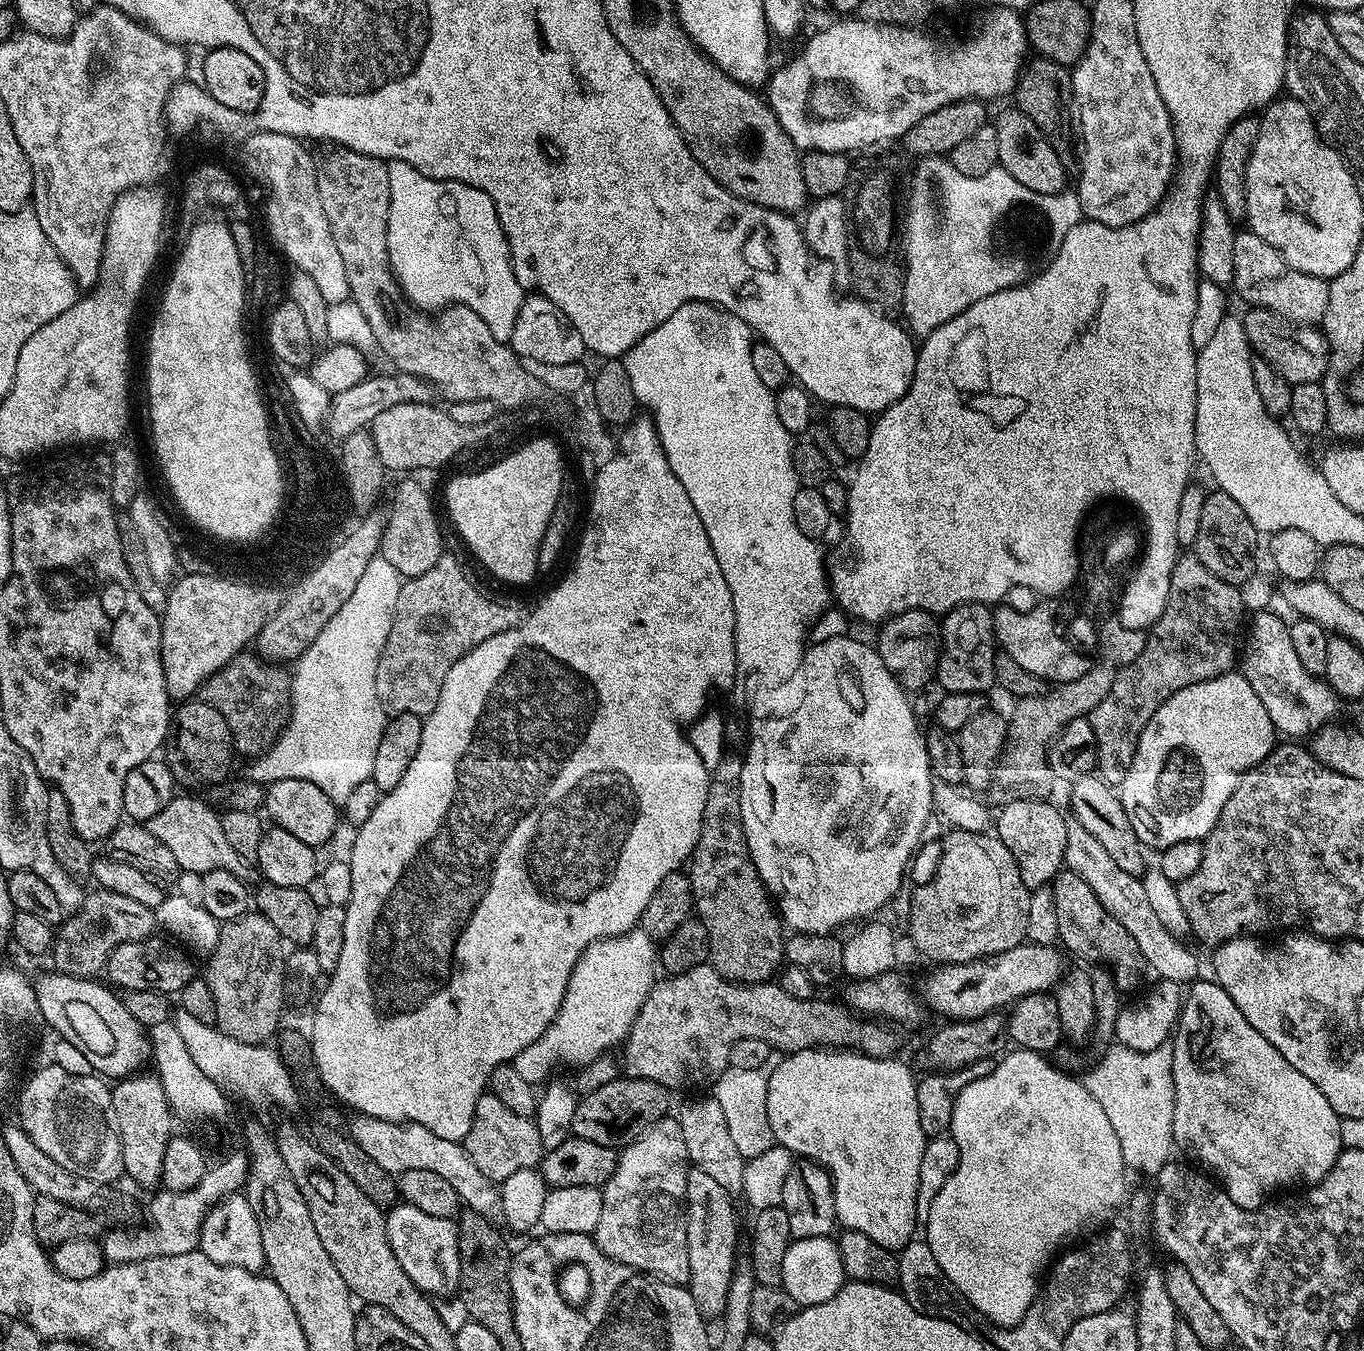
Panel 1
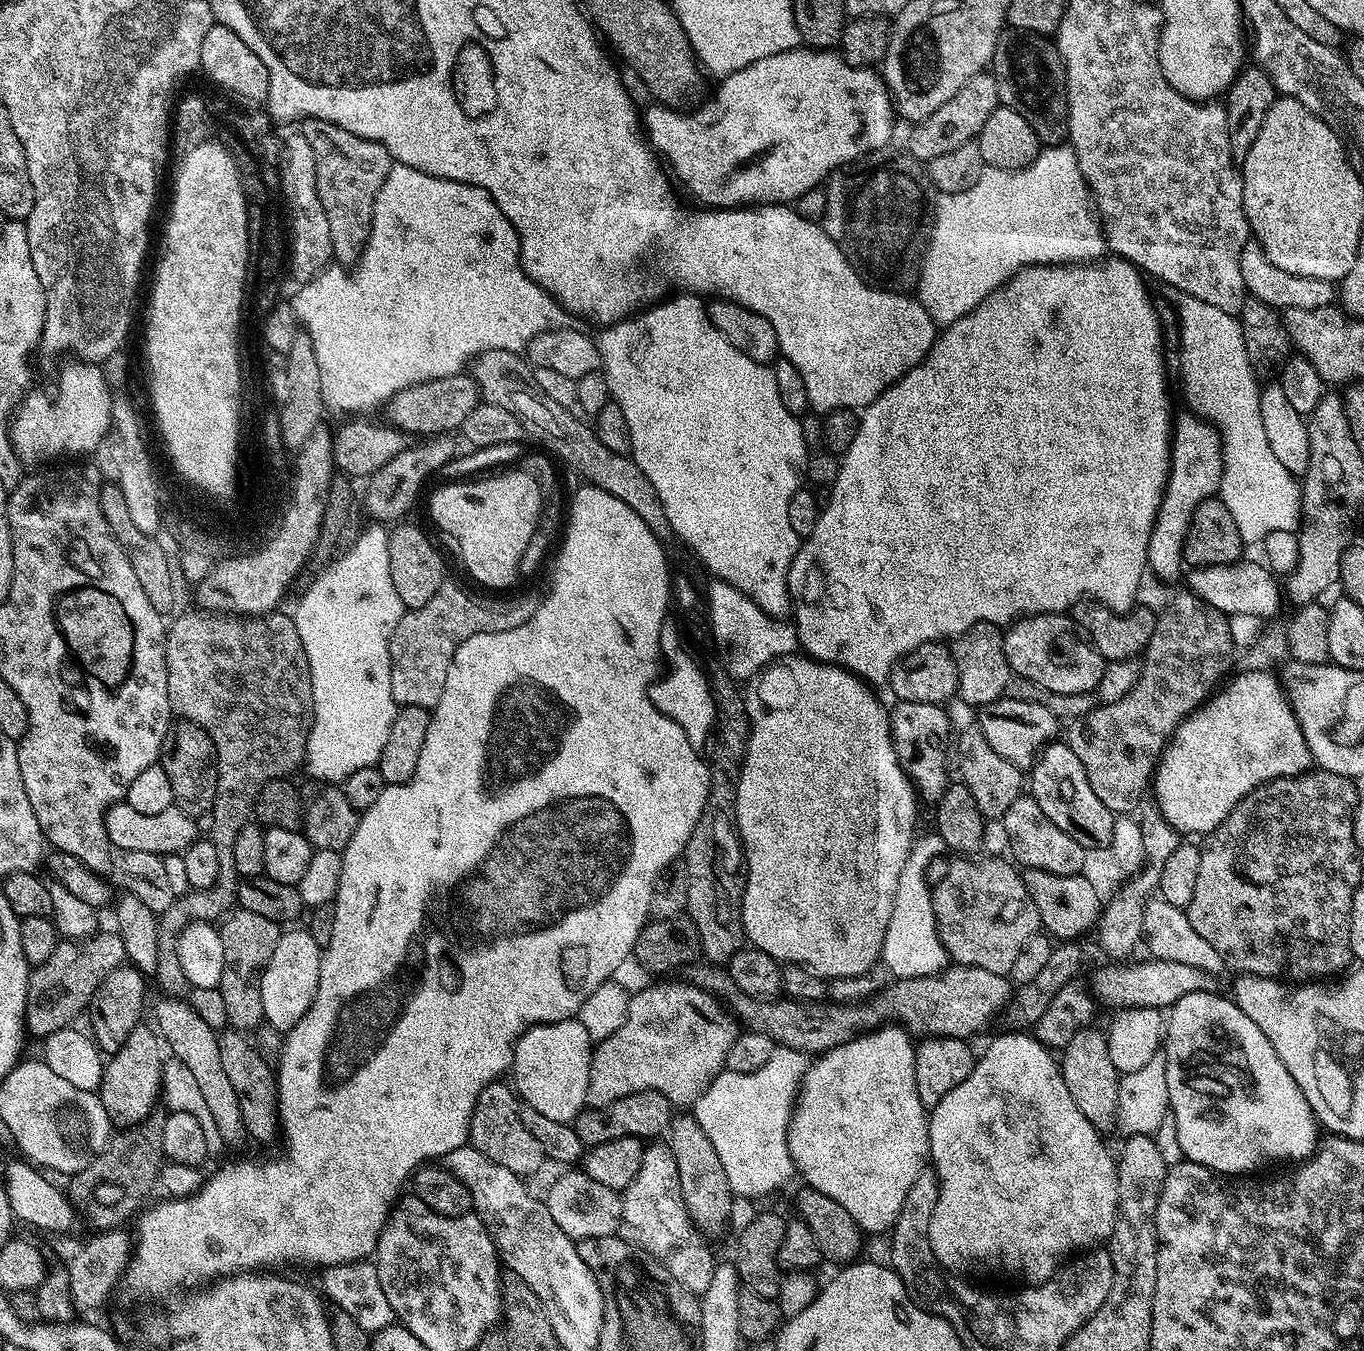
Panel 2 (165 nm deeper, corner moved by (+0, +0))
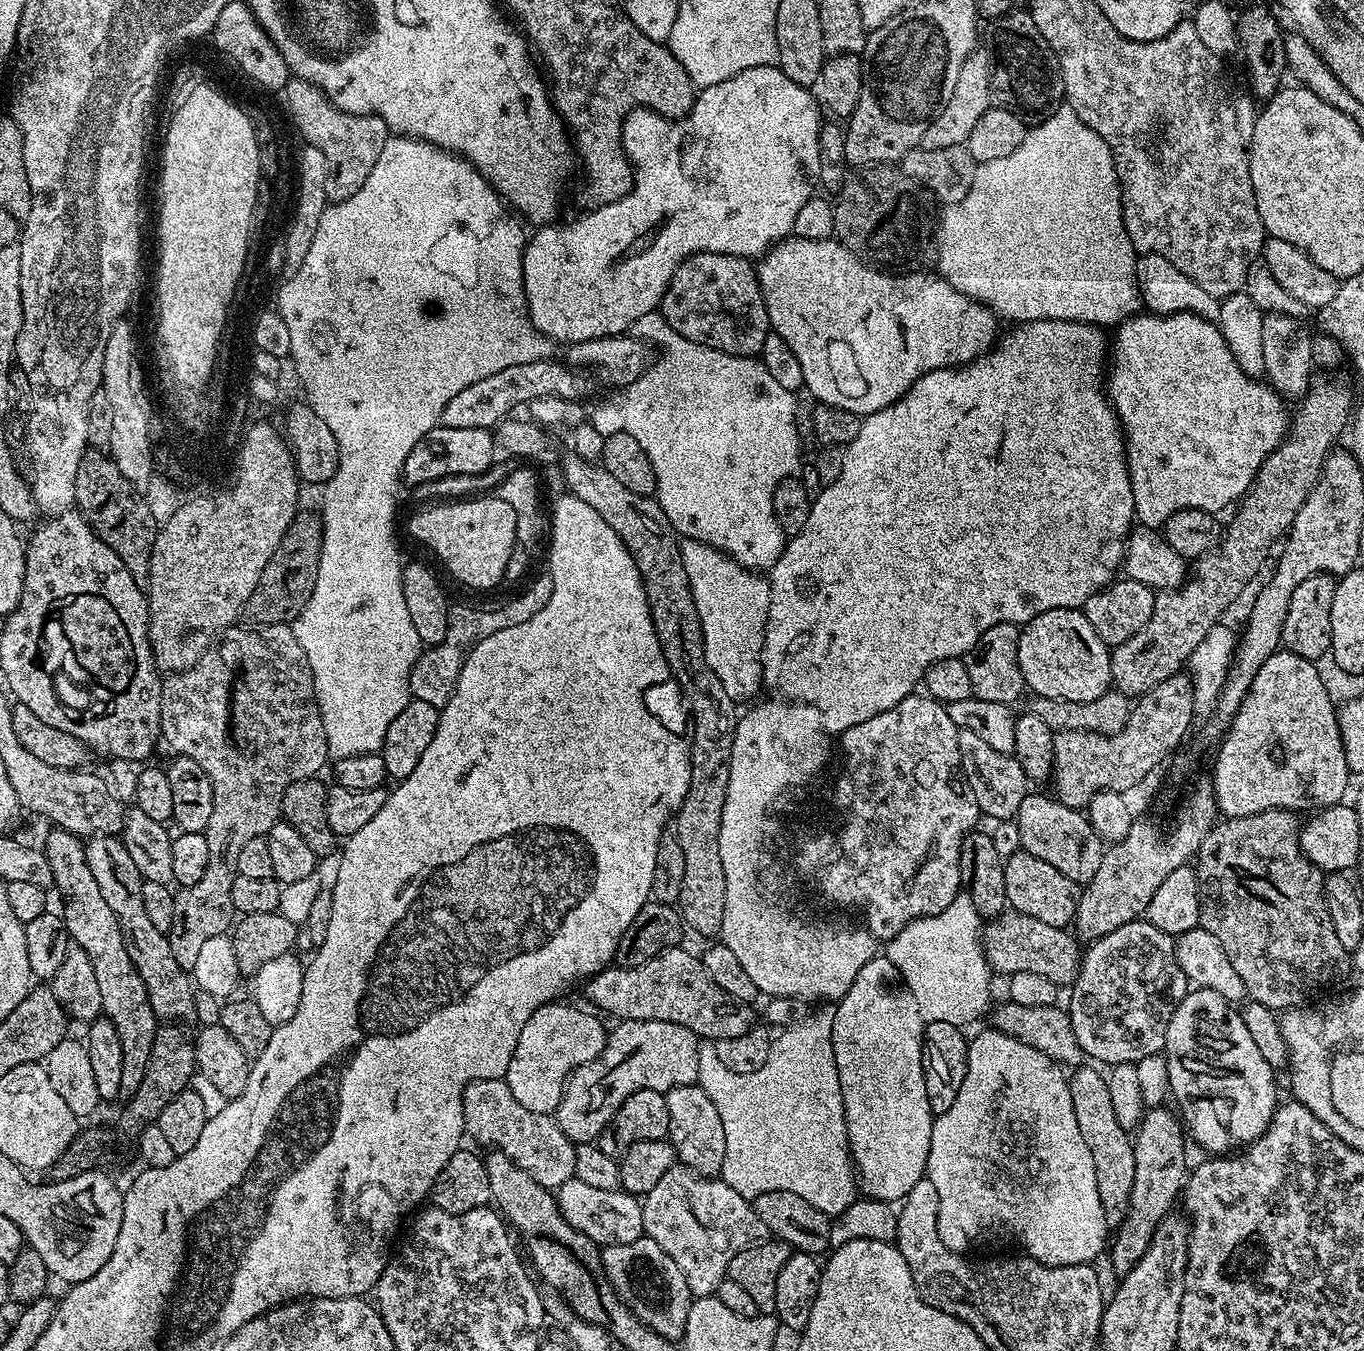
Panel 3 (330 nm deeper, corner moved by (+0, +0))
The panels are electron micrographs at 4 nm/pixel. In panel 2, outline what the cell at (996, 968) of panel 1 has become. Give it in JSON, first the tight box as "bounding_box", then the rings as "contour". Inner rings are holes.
{"bounding_box":[1090,957,1223,1010],"contour":[[[1156,957],[1144,962],[1108,962],[1098,967],[1092,974],[1090,988],[1093,997],[1104,1007],[1112,1006],[1114,1010],[1134,1007],[1169,1009],[1179,998],[1196,992],[1223,991],[1220,976],[1199,970],[1196,966],[1183,965],[1182,962],[1165,961]]]}

